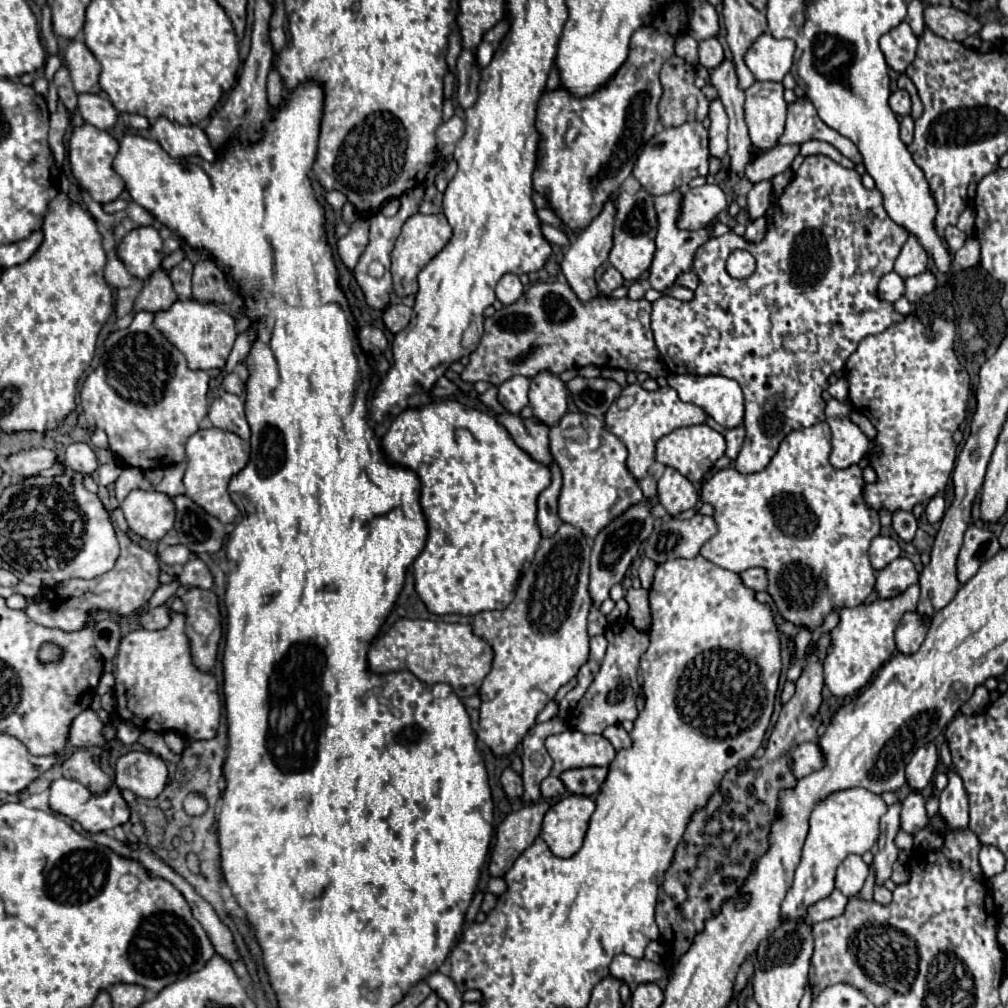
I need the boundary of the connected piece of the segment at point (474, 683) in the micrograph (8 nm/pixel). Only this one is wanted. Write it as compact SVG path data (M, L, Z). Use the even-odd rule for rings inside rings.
M399 619L387 633L377 637L369 649L369 669L373 673L411 671L423 683L449 683L459 699L479 695L481 683L491 671L493 647L475 635L471 625Z

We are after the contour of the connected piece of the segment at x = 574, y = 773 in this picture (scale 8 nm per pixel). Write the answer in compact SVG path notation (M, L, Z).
M585 767L585 769L569 769L561 775L565 787L575 795L595 795L607 779L607 767Z

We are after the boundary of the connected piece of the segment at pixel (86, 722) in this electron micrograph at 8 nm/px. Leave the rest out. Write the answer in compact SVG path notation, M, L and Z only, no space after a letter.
M93 709L81 711L81 715L77 715L77 719L73 721L73 727L69 733L69 745L77 749L105 747L107 745L107 739L103 737L105 725L107 723L101 721Z

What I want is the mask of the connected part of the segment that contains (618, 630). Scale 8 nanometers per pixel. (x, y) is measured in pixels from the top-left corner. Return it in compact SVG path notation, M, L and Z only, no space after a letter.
M627 619L611 623L605 629L605 637L609 641L609 647L601 663L601 669L595 675L593 683L589 685L585 697L577 703L577 707L569 717L569 723L575 725L571 729L577 729L581 733L603 733L605 727L609 725L617 725L625 719L629 721L637 719L637 691L641 689L637 681L637 667L639 657L645 653L649 645L649 637L645 631L635 629L635 625L629 623Z

